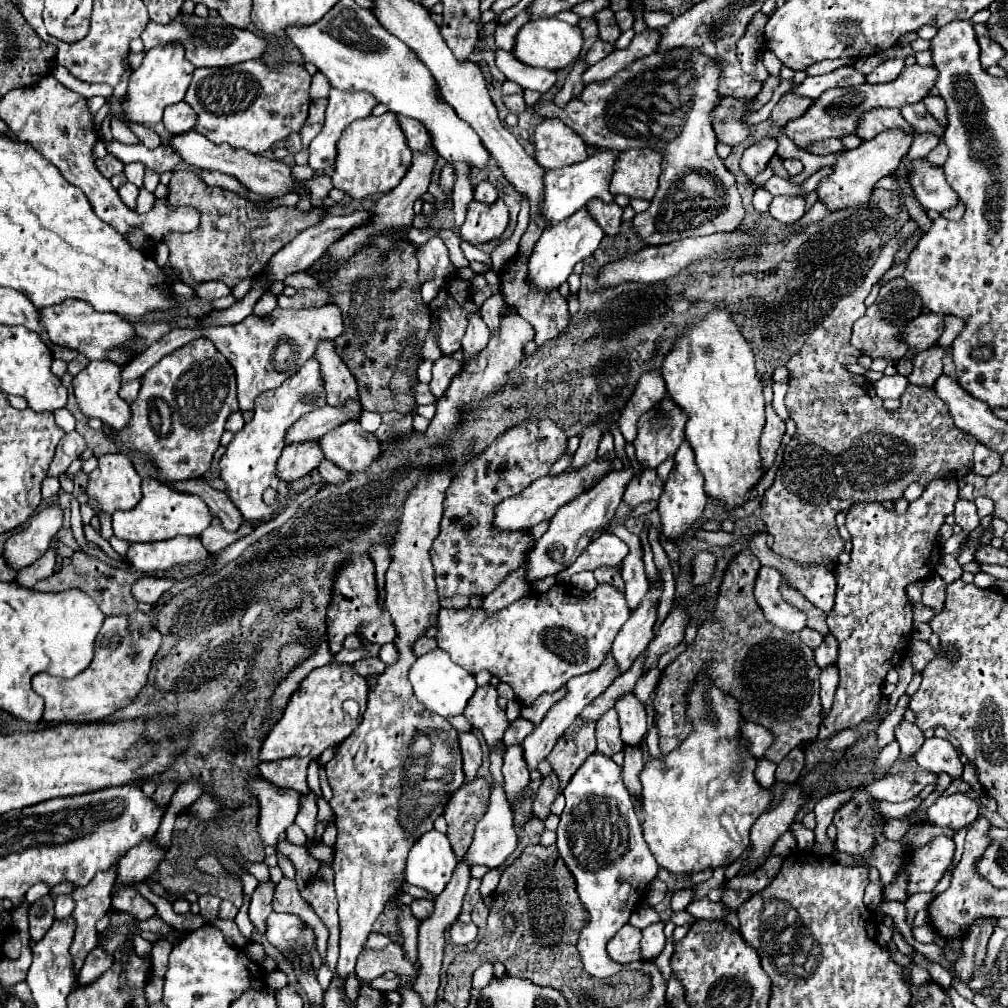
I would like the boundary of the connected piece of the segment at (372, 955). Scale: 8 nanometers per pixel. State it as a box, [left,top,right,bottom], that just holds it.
[355,942,417,982]

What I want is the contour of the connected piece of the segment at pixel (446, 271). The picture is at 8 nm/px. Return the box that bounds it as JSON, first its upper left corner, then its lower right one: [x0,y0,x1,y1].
[417,236,455,286]

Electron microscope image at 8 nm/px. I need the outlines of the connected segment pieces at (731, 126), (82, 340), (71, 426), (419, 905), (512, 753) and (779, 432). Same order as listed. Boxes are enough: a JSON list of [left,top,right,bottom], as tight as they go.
[[713,96,755,146],[39,300,133,360],[53,408,76,433],[411,900,433,920],[503,744,529,808],[761,404,785,472]]

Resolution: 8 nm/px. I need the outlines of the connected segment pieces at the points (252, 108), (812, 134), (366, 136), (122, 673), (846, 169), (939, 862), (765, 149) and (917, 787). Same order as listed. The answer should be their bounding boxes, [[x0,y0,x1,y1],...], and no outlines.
[[185,60,311,154],[783,64,937,148],[331,112,411,200],[31,612,161,722],[817,128,915,210],[907,836,955,894],[741,138,777,180],[867,771,938,802]]

